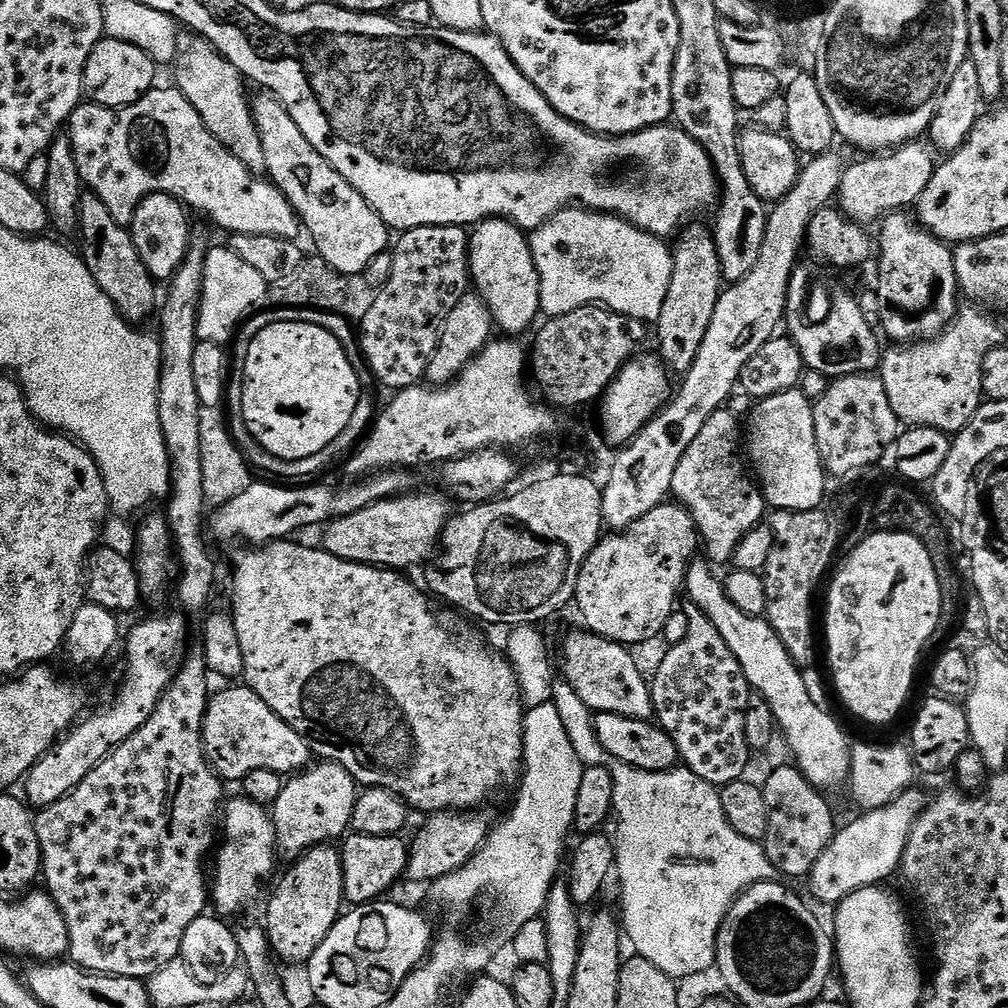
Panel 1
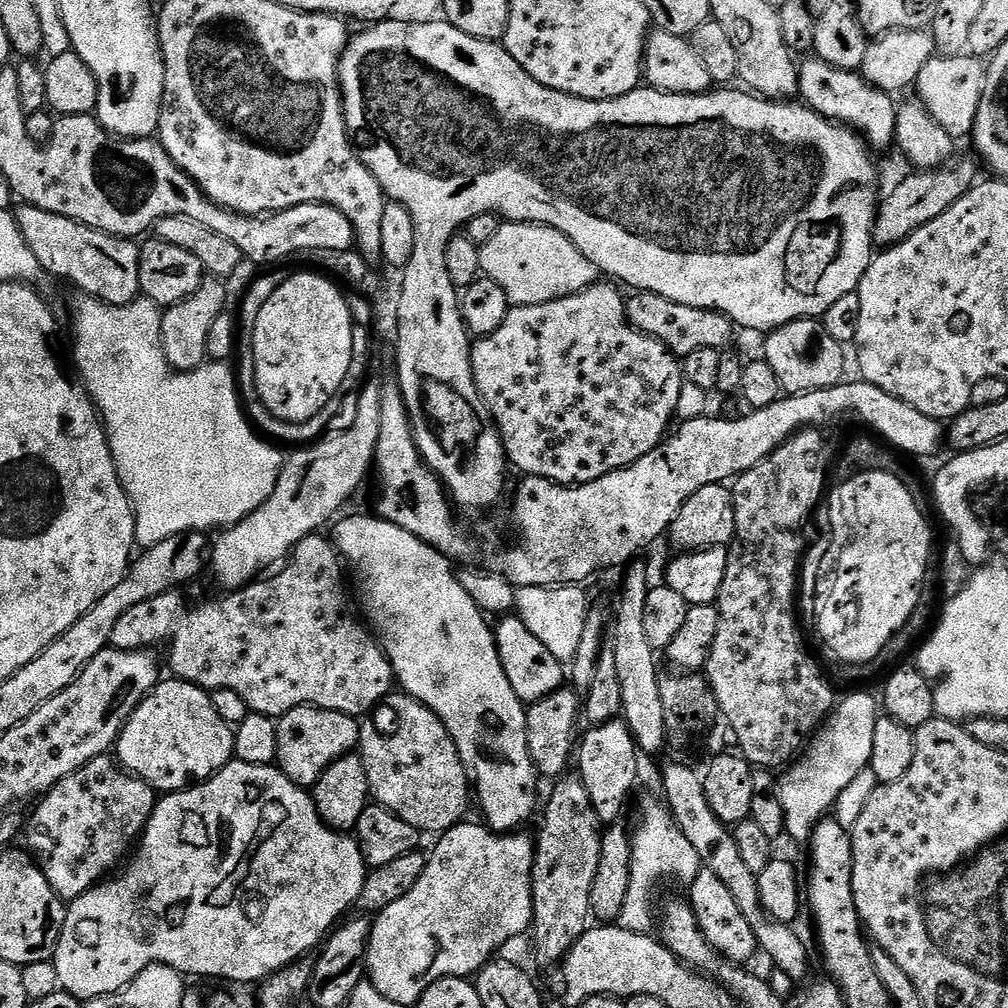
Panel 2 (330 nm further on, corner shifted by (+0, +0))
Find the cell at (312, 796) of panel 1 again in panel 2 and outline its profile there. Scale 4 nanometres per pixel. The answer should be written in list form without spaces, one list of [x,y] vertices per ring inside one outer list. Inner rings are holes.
[[[305,706],[295,708],[276,720],[278,754],[276,764],[280,771],[300,788],[311,790],[338,758],[349,755],[360,743],[361,721],[334,710]]]

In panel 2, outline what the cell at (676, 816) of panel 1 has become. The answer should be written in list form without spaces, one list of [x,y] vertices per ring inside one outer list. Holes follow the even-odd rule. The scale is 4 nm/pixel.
[[[663,803],[648,804],[644,808],[644,817],[640,820],[636,832],[631,833],[632,838],[632,861],[630,862],[630,890],[626,892],[626,902],[622,902],[622,914],[620,915],[619,927],[631,932],[648,932],[651,924],[654,924],[654,904],[652,908],[652,895],[656,892],[656,887],[663,880],[684,880],[691,882],[701,870],[700,855],[694,846],[690,846],[690,838],[682,834],[682,830],[676,824],[676,819],[671,811]]]

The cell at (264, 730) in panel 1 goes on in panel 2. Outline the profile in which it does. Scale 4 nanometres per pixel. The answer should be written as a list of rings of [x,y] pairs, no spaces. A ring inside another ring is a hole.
[[[164,678],[130,714],[116,739],[114,756],[121,768],[139,776],[157,793],[180,792],[231,764],[235,737],[233,725],[218,718],[205,689],[185,680]]]

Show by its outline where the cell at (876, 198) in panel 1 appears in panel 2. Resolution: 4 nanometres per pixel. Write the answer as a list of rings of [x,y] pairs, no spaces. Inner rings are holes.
[[[971,54],[959,56],[933,55],[926,66],[922,66],[922,74],[918,74],[914,85],[919,103],[944,127],[954,138],[971,137],[974,120],[979,112],[984,93],[986,68],[977,57]]]

